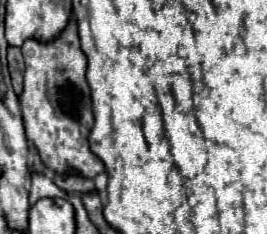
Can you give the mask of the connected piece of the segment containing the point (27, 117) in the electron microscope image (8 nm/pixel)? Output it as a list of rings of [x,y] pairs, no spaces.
[[[72,20],[68,30],[64,30],[56,42],[24,42],[22,54],[26,60],[24,92],[20,96],[22,118],[26,138],[36,146],[42,164],[56,174],[78,174],[84,178],[94,178],[98,172],[104,172],[102,160],[90,152],[88,146],[88,134],[94,118],[90,88],[86,82],[86,56],[80,48],[76,22]]]

